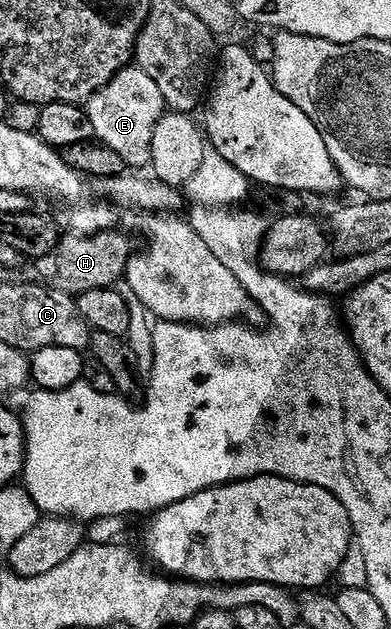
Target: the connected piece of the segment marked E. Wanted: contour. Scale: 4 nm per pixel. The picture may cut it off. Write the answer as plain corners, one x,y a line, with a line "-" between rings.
137,66
117,72
105,86
86,103
89,121
92,122
95,139
116,151
124,158
127,169
142,170
151,163
153,131
167,111
166,99
160,94
160,86

